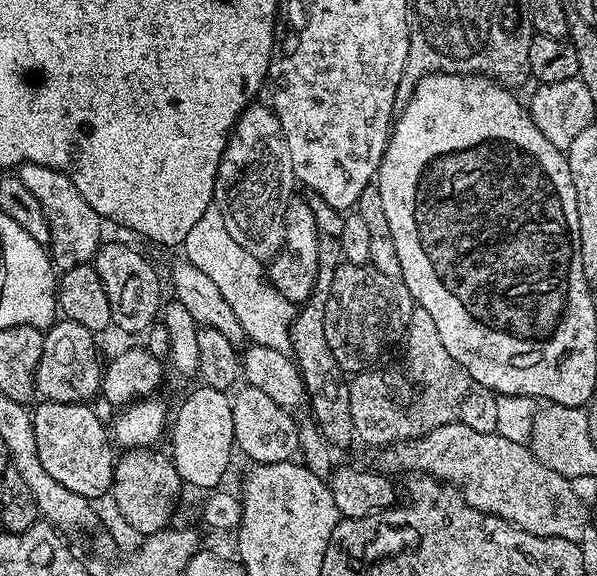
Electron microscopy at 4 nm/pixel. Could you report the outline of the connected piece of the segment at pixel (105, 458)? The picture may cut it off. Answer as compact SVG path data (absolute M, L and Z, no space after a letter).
M43 400L38 404L42 405L33 406L32 416L36 431L36 455L40 455L40 463L44 463L44 471L48 471L48 475L52 475L52 479L56 479L56 483L68 487L68 491L76 491L76 495L84 495L91 499L102 496L105 498L113 487L116 462L115 446L112 444L112 437L107 426L106 429L102 426L101 419L90 410L91 406L86 403L76 401L56 403Z

